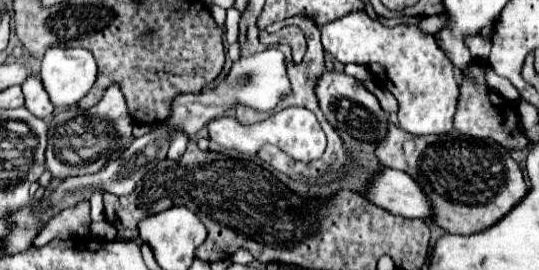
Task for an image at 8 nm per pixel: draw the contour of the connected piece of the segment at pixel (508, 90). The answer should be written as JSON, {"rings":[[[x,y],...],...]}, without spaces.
{"rings":[[[488,66],[488,70],[486,70],[486,80],[488,80],[488,86],[494,88],[502,98],[506,98],[506,100],[510,100],[510,102],[516,102],[516,100],[520,98],[520,96],[518,96],[518,90],[516,90],[506,78],[496,76],[490,66]]]}

